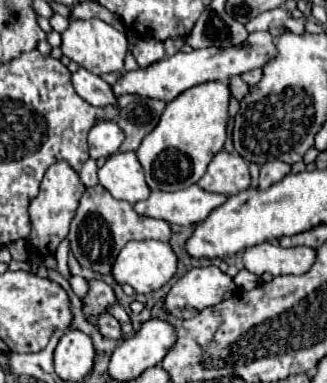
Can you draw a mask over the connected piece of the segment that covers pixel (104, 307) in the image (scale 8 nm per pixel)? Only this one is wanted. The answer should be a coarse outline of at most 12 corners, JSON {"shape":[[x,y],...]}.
{"shape":[[87,279],[83,315],[97,325],[101,313],[115,305],[115,291],[101,279]]}

